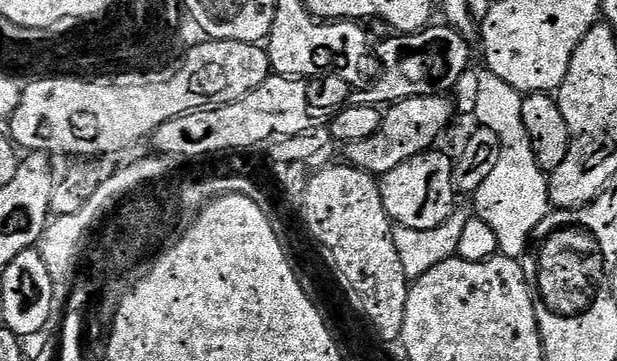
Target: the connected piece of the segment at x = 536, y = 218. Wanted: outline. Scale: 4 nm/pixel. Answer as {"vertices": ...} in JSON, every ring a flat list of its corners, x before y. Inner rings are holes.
{"vertices":[[487,70,481,72,476,80,476,116,480,119,477,121,479,127,489,128,498,134,500,153,498,166,490,170,490,178,486,178,486,182,482,182,474,194,475,215,486,222,494,234,498,234,500,252,511,260,520,260,528,248,528,239,537,235,541,222,550,211,549,177,538,166,530,134,526,134,526,122,522,120,524,96,514,86,498,78,497,74]]}

